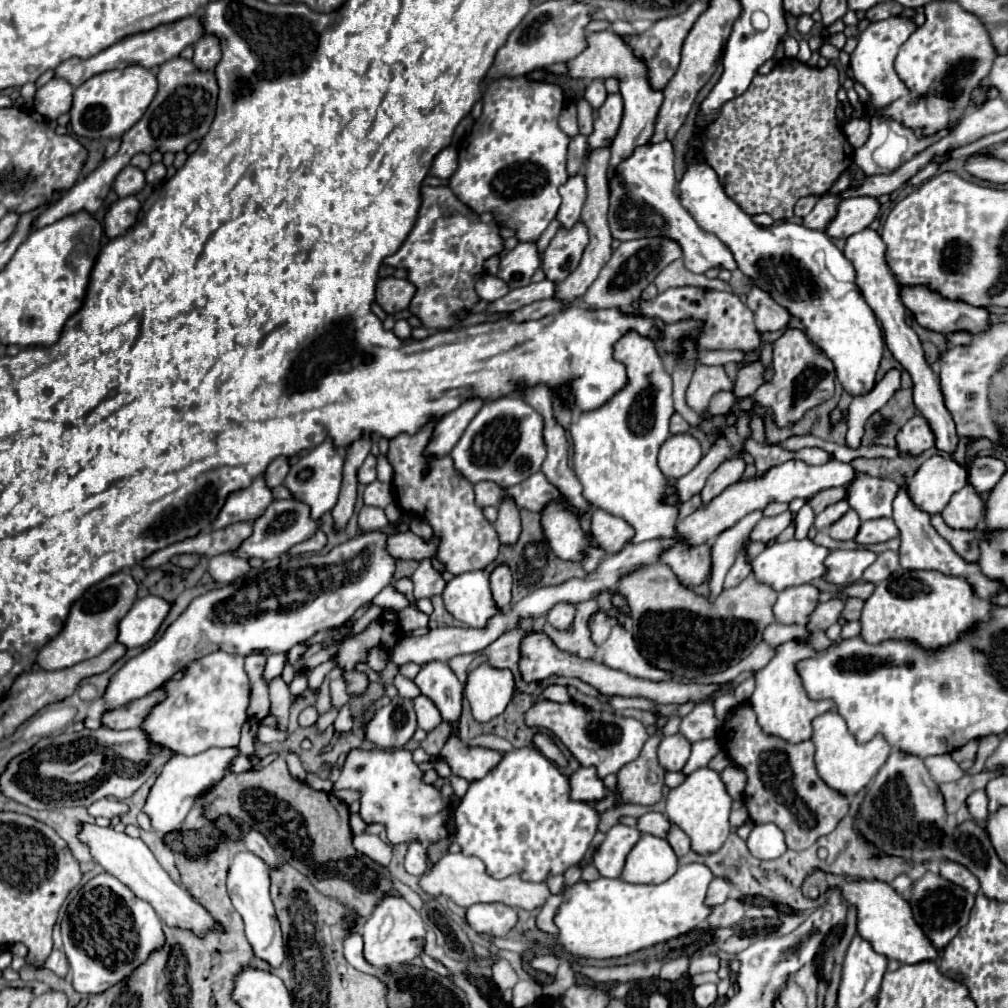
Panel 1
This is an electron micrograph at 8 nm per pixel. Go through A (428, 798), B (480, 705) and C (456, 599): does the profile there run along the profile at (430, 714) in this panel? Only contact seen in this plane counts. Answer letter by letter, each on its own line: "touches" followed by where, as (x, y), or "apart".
A: apart
B: apart
C: apart

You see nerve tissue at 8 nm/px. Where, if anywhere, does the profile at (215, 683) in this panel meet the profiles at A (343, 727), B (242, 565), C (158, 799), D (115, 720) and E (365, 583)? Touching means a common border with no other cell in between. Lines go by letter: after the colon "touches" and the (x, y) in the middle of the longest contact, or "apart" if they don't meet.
A: apart
B: apart
C: touches (204, 751)
D: touches (151, 706)
E: touches (210, 653)

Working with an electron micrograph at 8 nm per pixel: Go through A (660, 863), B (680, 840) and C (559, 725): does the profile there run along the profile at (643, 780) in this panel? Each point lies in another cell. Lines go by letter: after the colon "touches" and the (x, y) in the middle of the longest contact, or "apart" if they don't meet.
A: apart
B: apart
C: touches (636, 757)

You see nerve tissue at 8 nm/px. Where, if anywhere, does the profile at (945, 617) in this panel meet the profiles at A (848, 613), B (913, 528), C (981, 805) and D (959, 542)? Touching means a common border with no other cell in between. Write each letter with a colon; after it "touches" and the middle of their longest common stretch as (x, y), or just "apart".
A: touches (861, 610)
B: touches (949, 576)
C: apart
D: apart

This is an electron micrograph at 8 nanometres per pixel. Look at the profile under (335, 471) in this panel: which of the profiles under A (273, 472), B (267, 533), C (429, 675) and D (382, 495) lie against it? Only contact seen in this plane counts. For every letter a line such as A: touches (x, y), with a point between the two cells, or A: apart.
A: touches (288, 471)
B: touches (309, 507)
C: apart
D: apart

